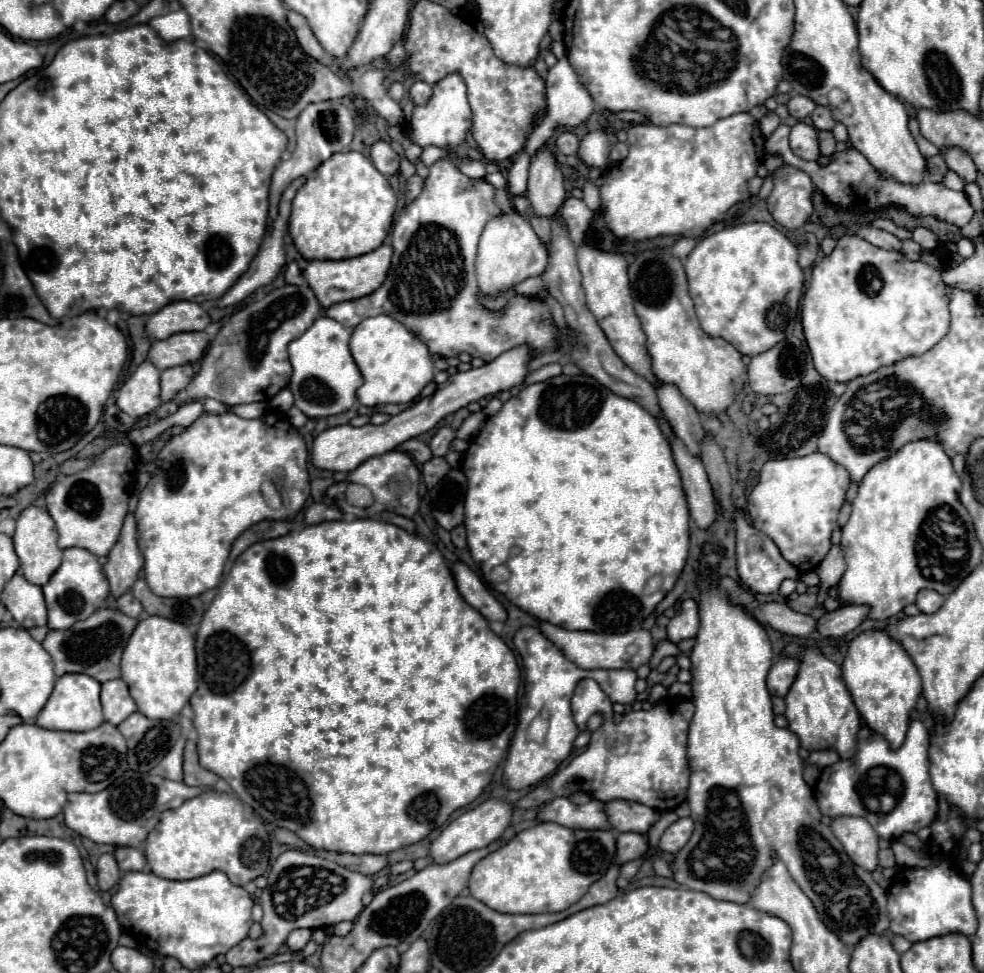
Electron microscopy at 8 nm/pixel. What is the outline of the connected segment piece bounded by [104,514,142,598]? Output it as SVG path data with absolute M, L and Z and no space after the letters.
M128 514L124 520L124 528L120 540L108 554L108 562L104 564L104 574L110 582L110 596L120 598L126 594L142 568L142 552L136 544L136 522L134 516Z

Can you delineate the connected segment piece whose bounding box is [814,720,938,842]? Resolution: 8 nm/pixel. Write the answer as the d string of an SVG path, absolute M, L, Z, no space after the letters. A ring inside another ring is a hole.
M912 720L904 744L898 750L892 750L890 744L876 732L862 728L858 734L858 754L852 760L838 760L836 764L822 770L820 780L816 782L814 794L820 806L820 812L830 818L838 816L858 816L866 818L874 826L876 834L884 840L898 840L904 832L918 832L930 822L936 820L938 796L930 782L930 730L924 722ZM864 794L896 794L896 806L892 812L872 812L864 804Z

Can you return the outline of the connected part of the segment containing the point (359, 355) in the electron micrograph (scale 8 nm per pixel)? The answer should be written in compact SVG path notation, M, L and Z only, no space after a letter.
M386 314L366 318L354 328L350 352L364 376L364 384L356 392L362 406L408 404L434 378L434 364L428 348L410 330Z

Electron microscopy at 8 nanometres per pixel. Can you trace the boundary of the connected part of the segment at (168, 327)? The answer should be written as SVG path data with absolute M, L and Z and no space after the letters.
M190 300L170 302L156 314L152 314L146 322L146 334L152 340L168 338L176 332L190 332L190 330L204 330L210 324L208 312Z

